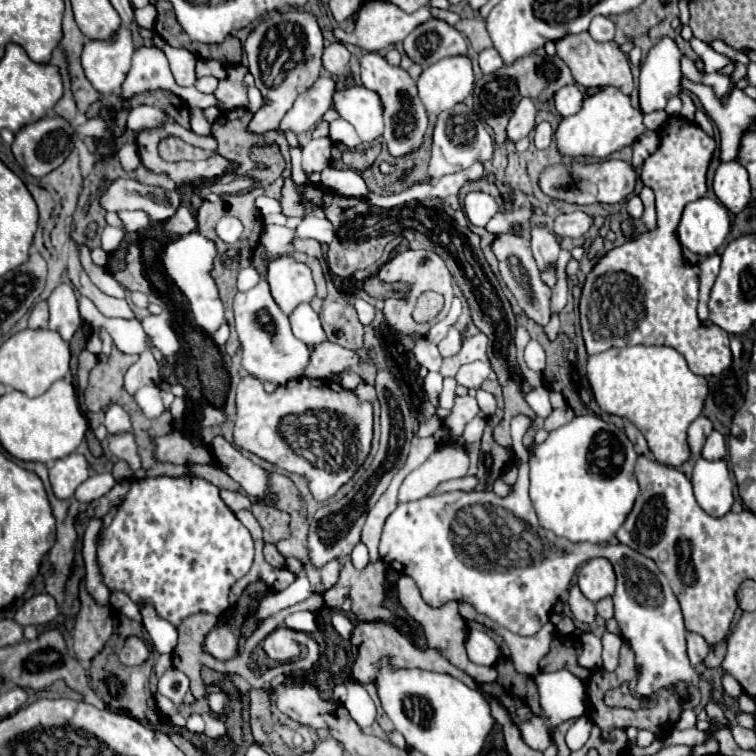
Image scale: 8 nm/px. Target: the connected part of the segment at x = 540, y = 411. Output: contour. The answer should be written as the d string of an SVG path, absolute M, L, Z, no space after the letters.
M544 386L532 388L528 394L524 394L524 400L534 410L536 416L540 416L540 418L548 418L550 416L552 406L550 406L550 400L548 400L548 390Z

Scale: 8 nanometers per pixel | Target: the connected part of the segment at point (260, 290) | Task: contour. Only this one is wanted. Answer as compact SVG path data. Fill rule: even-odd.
M254 260L252 264L254 264L254 268L258 268L262 272L260 284L252 290L238 292L234 298L234 324L236 324L236 332L238 332L238 340L240 340L242 368L250 376L254 376L262 382L286 384L288 380L300 378L304 374L304 368L308 366L308 360L310 360L310 348L306 344L300 344L300 340L296 340L296 336L290 330L288 318L280 312L280 308L276 308L276 302L272 300L272 294L268 292L268 282L264 276L262 262ZM260 310L268 310L268 314L272 316L272 324L276 324L276 332L272 332L272 336L268 336L268 332L264 332L264 328L256 328L256 312L260 312Z

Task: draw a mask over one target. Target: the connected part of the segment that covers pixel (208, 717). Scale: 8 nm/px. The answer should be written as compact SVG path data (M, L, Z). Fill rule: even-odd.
M202 714L204 722L206 722L206 736L208 738L220 738L226 734L226 726L224 722L218 718L218 716L212 716L212 714Z

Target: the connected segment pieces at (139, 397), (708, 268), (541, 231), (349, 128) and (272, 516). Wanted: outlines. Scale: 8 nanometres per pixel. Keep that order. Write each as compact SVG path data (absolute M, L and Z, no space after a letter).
M156 386L140 388L140 390L134 394L134 400L136 400L136 404L140 406L140 410L142 410L148 418L158 418L158 416L164 412L162 398L160 398L160 392L158 392Z
M717 253L710 255L700 263L699 301L697 313L700 320L708 320L708 300L710 291L720 271L721 256Z
M534 228L532 232L532 254L542 272L552 270L560 252L558 238L548 228Z
M342 118L330 122L330 140L346 144L350 150L354 150L354 148L360 146L360 138L358 138L354 126L350 122L342 120Z
M256 502L250 512L256 516L256 520L260 522L262 530L264 530L264 542L272 542L276 544L282 538L290 536L290 514L288 512L280 512L276 508L270 506L262 506L260 502Z

